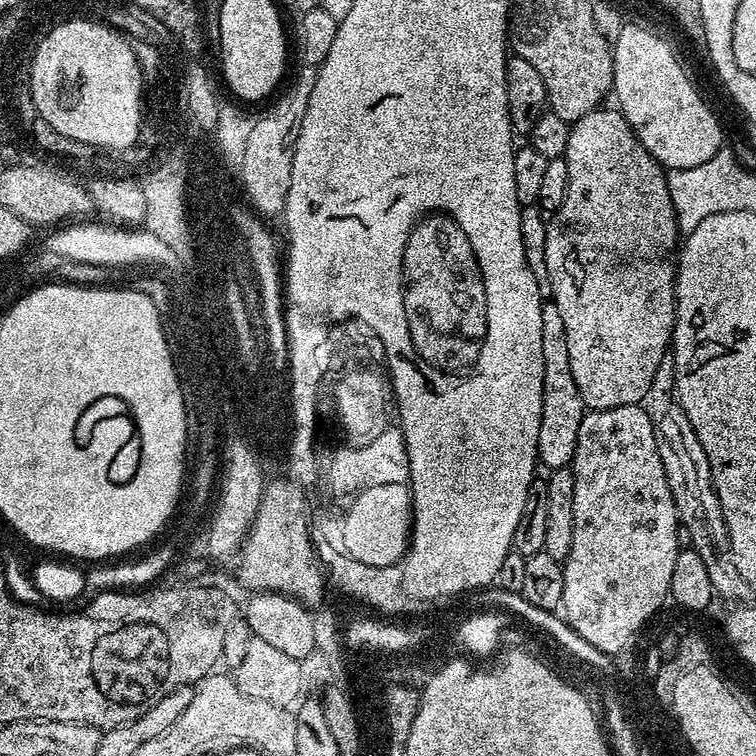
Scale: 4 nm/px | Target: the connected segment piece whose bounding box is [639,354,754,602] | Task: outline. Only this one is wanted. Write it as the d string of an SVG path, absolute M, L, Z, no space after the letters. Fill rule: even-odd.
M669 354L662 358L659 363L658 370L655 371L654 381L650 384L650 389L646 392L639 402L647 417L654 426L655 440L658 442L659 457L662 458L663 470L666 471L667 482L670 485L671 497L674 498L677 519L684 528L690 538L689 545L696 553L702 557L702 562L706 563L706 570L709 571L710 584L715 597L724 600L732 600L728 602L746 602L753 597L749 583L746 582L742 574L738 573L738 568L734 566L734 562L729 553L716 550L710 524L707 521L710 516L710 508L714 506L714 489L712 486L712 468L709 466L709 459L706 458L706 452L702 450L701 443L698 442L697 435L693 427L690 426L689 419L686 418L685 412L682 410L680 400L676 397L676 360Z

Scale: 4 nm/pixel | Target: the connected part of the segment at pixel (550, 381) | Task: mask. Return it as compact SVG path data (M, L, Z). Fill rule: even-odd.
M551 302L542 303L542 422L538 426L538 460L554 469L567 468L574 458L578 446L578 429L585 414L582 394L570 374L570 350L566 350L566 322L558 314L558 306Z

